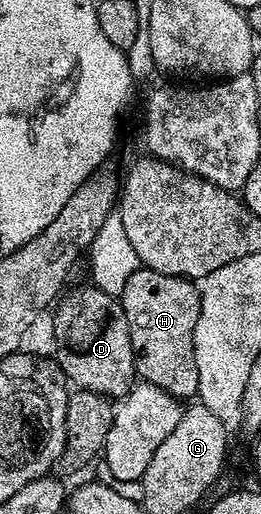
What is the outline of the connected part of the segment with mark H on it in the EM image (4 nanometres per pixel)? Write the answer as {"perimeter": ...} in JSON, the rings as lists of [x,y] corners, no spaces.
{"perimeter":[[[143,266],[128,277],[120,296],[132,337],[135,376],[175,395],[179,401],[193,400],[198,393],[200,373],[196,369],[194,334],[201,300],[202,292],[195,280],[156,273]]]}

